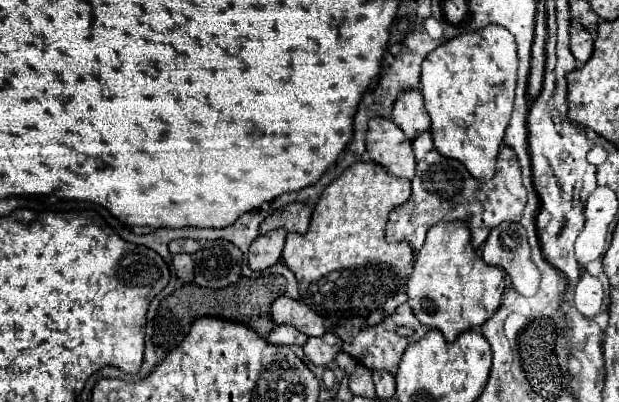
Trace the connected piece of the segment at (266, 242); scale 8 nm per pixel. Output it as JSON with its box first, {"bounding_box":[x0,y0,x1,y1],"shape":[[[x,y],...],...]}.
{"bounding_box":[248,229,286,271],"shape":[[[274,229],[266,235],[258,235],[248,251],[248,263],[254,271],[262,271],[276,261],[280,261],[280,253],[284,249],[286,241],[286,231],[284,229]]]}

